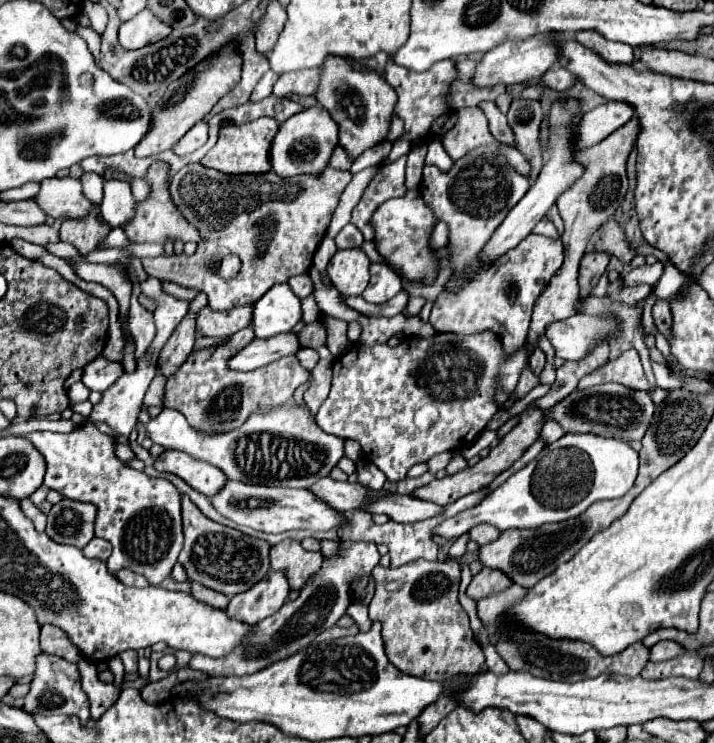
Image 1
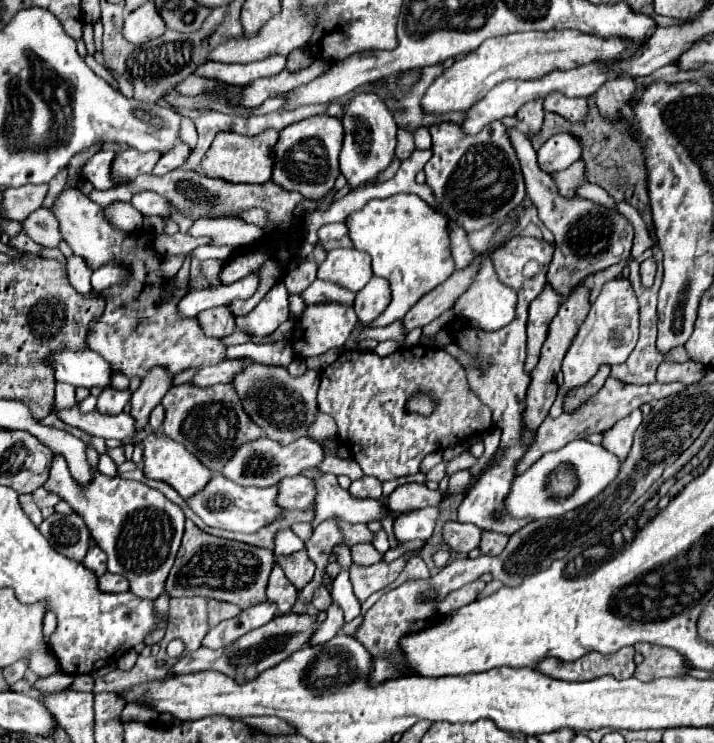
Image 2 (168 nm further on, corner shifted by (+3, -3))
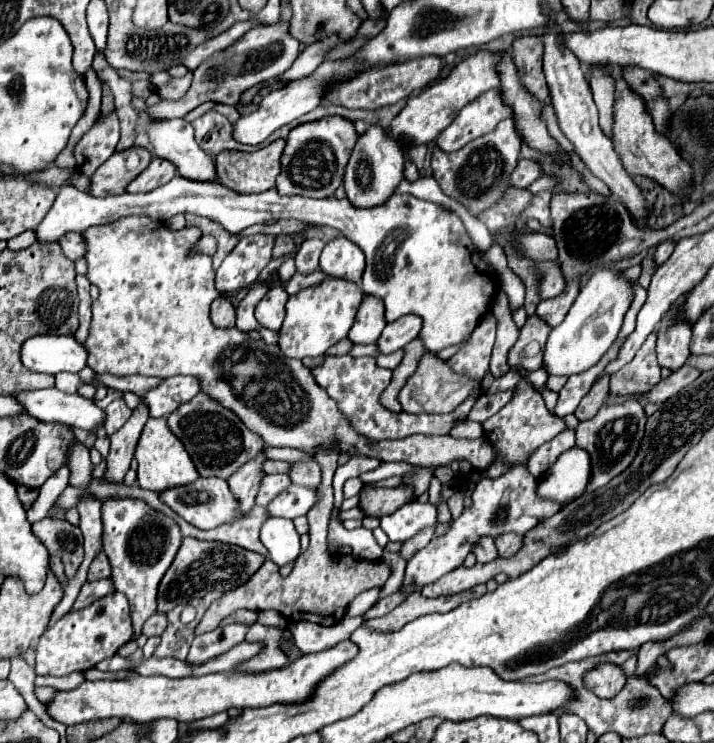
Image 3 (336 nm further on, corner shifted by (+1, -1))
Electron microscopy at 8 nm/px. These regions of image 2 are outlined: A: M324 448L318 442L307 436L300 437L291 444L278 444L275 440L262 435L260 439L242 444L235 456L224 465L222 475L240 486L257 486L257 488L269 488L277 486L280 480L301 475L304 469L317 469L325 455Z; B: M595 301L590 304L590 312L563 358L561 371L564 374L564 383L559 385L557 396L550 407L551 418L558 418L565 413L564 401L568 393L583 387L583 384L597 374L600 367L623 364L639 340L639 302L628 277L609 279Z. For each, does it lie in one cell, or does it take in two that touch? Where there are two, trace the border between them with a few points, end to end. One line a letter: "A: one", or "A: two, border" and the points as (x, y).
A: one
B: one

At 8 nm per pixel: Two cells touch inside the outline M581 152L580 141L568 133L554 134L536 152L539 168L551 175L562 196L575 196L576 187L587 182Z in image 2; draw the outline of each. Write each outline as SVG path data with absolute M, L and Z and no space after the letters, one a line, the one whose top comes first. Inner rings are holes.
M568 133L551 136L537 150L537 164L548 175L561 172L580 159L580 141Z
M576 160L574 164L571 164L565 170L561 170L561 172L552 173L551 177L558 185L560 194L567 197L575 196L576 187L581 182L587 182L585 165L580 160Z

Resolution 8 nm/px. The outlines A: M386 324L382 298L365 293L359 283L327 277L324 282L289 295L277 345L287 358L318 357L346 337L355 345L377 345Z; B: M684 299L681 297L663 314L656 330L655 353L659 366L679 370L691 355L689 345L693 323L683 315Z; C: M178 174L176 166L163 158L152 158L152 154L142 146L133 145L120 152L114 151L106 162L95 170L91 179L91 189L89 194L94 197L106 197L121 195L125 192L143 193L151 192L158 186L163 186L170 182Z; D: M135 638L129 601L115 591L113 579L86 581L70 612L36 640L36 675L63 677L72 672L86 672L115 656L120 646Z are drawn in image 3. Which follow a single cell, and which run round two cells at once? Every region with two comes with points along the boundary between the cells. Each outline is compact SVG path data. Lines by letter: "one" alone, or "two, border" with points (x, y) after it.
A: two, border (364, 292), (361, 295), (352, 325), (347, 334), (348, 336)
B: one
C: two, border (153, 158), (125, 188), (126, 191)
D: two, border (115, 591), (99, 597), (85, 606), (72, 609)

